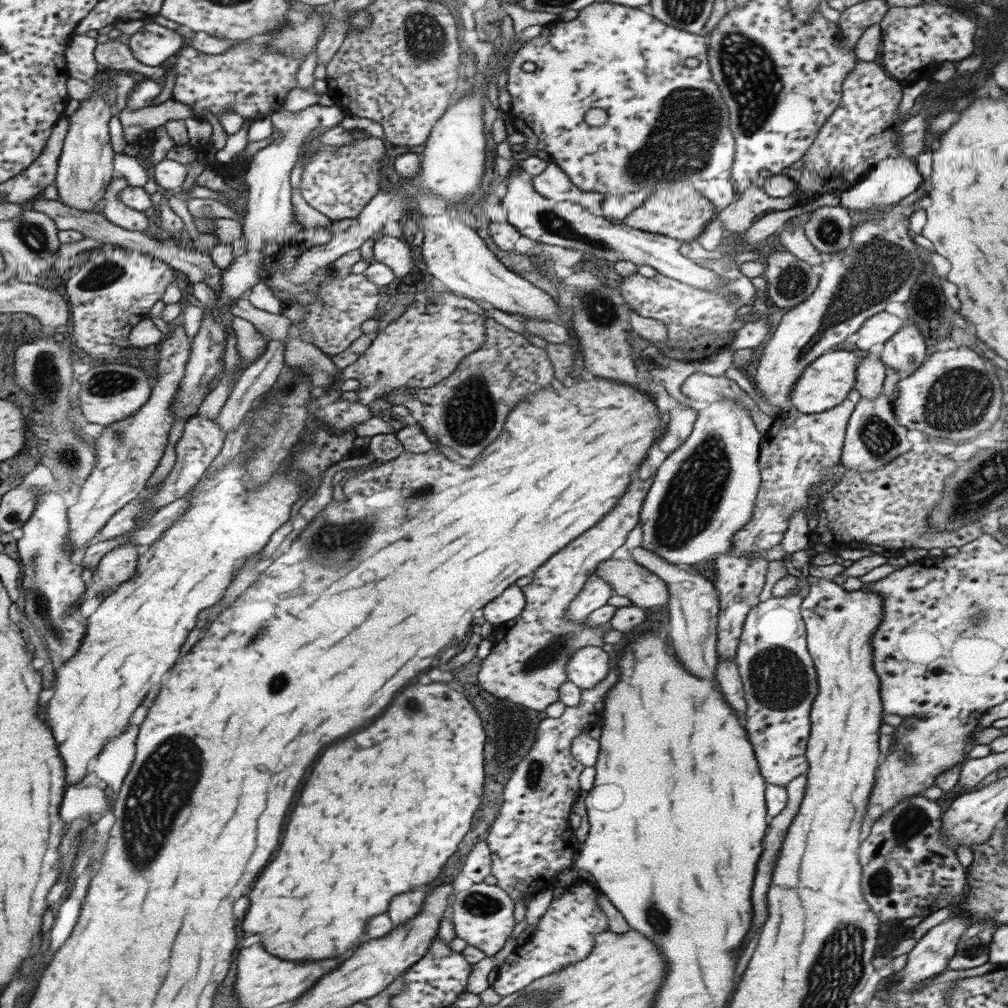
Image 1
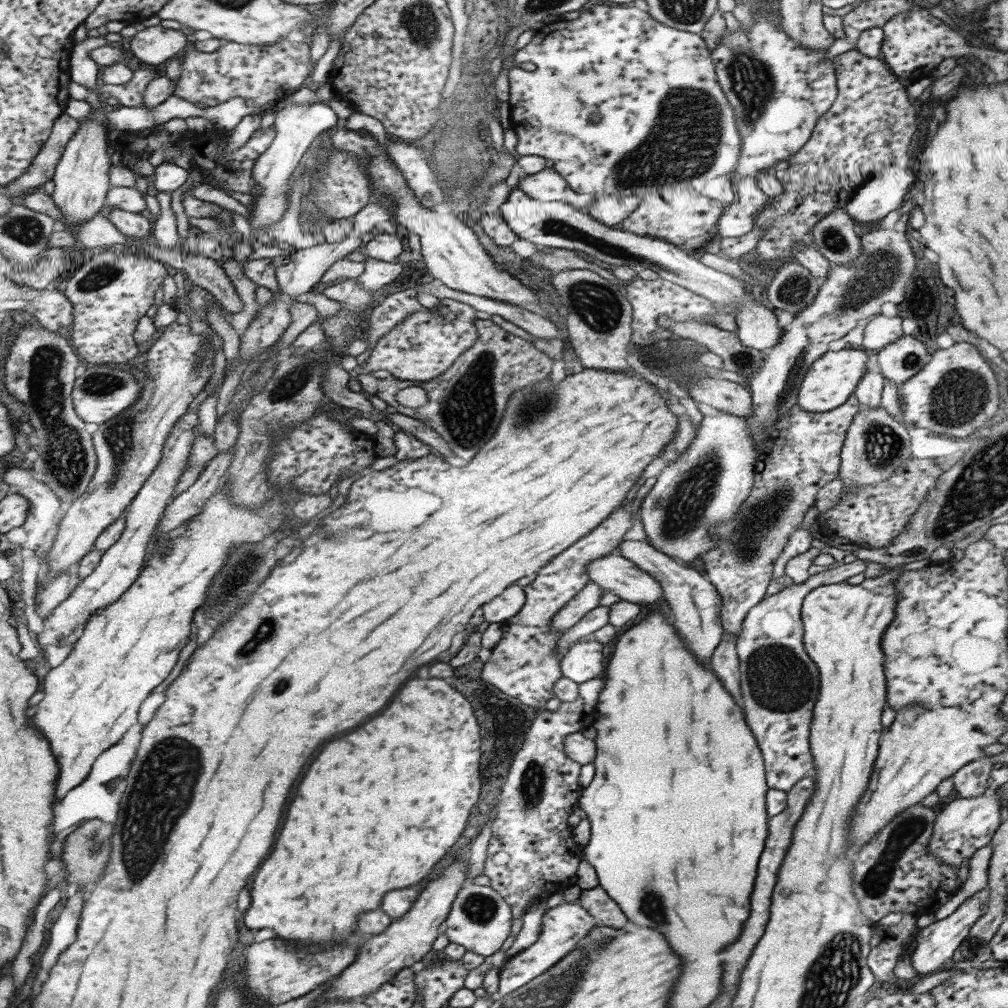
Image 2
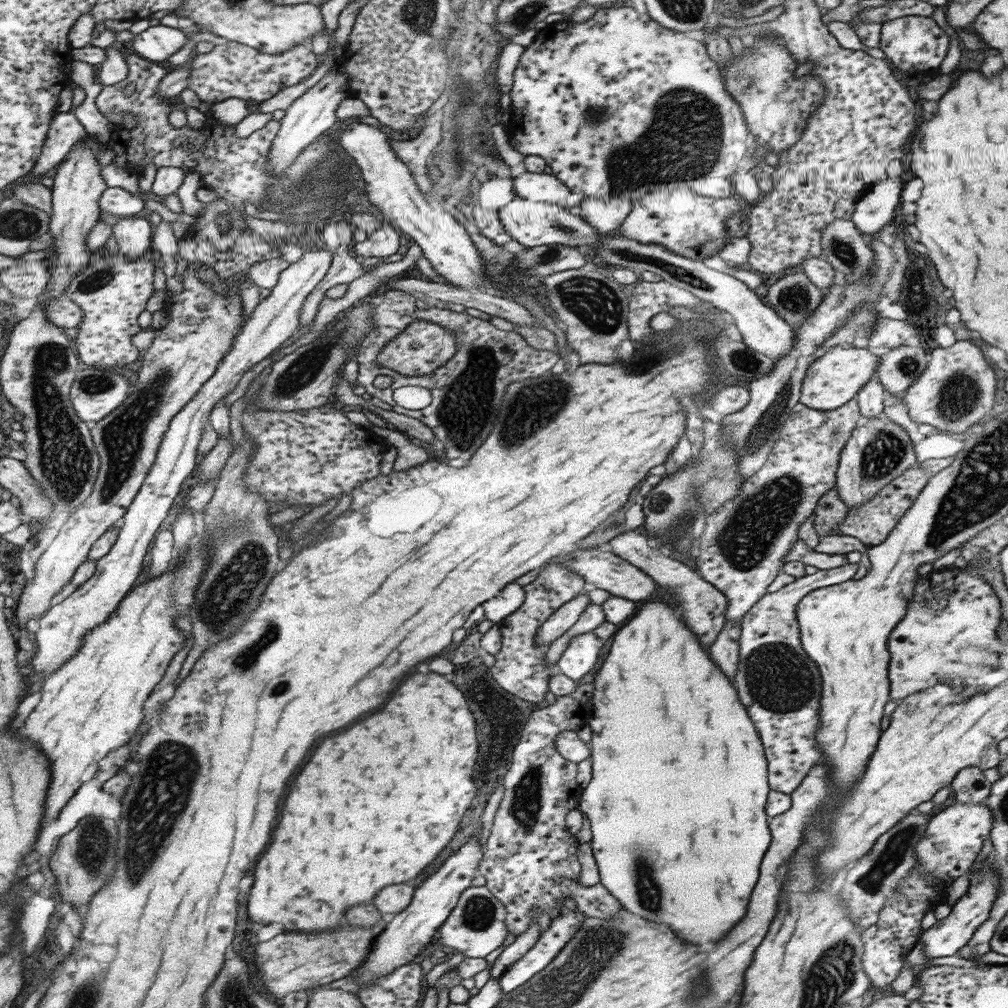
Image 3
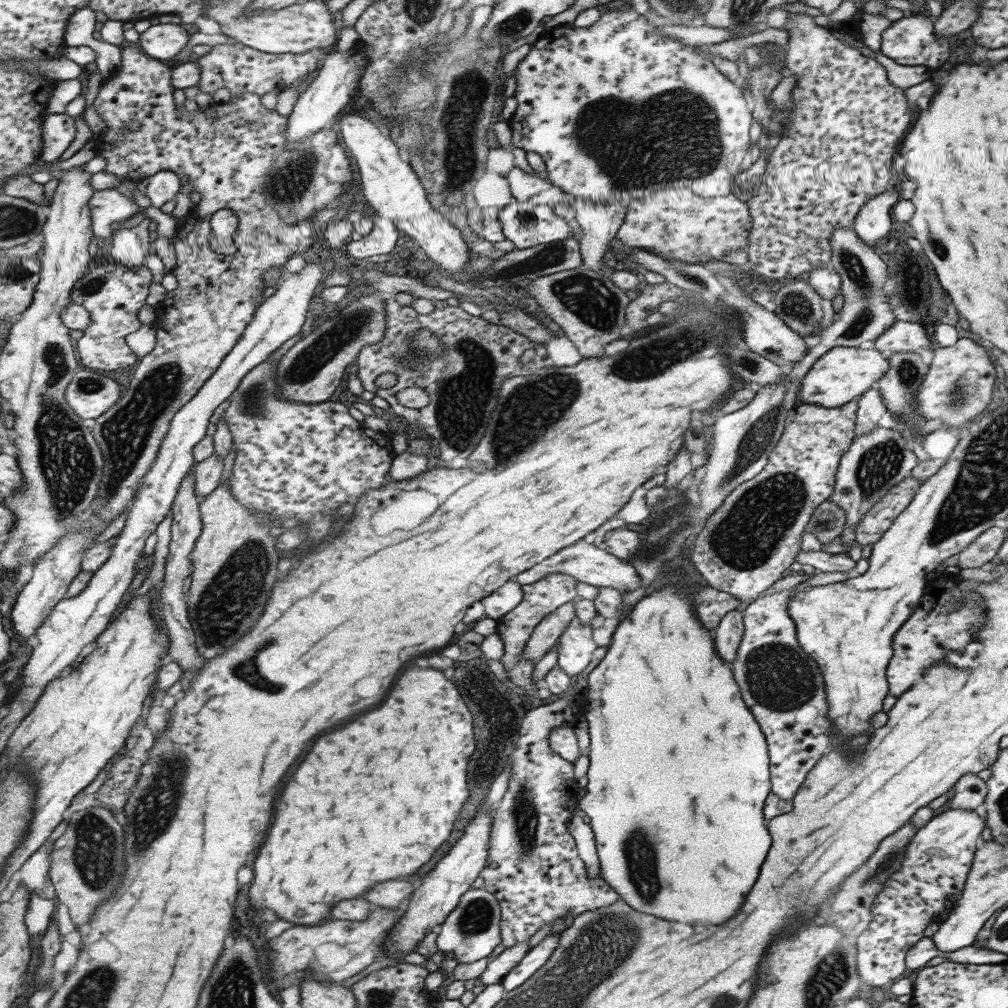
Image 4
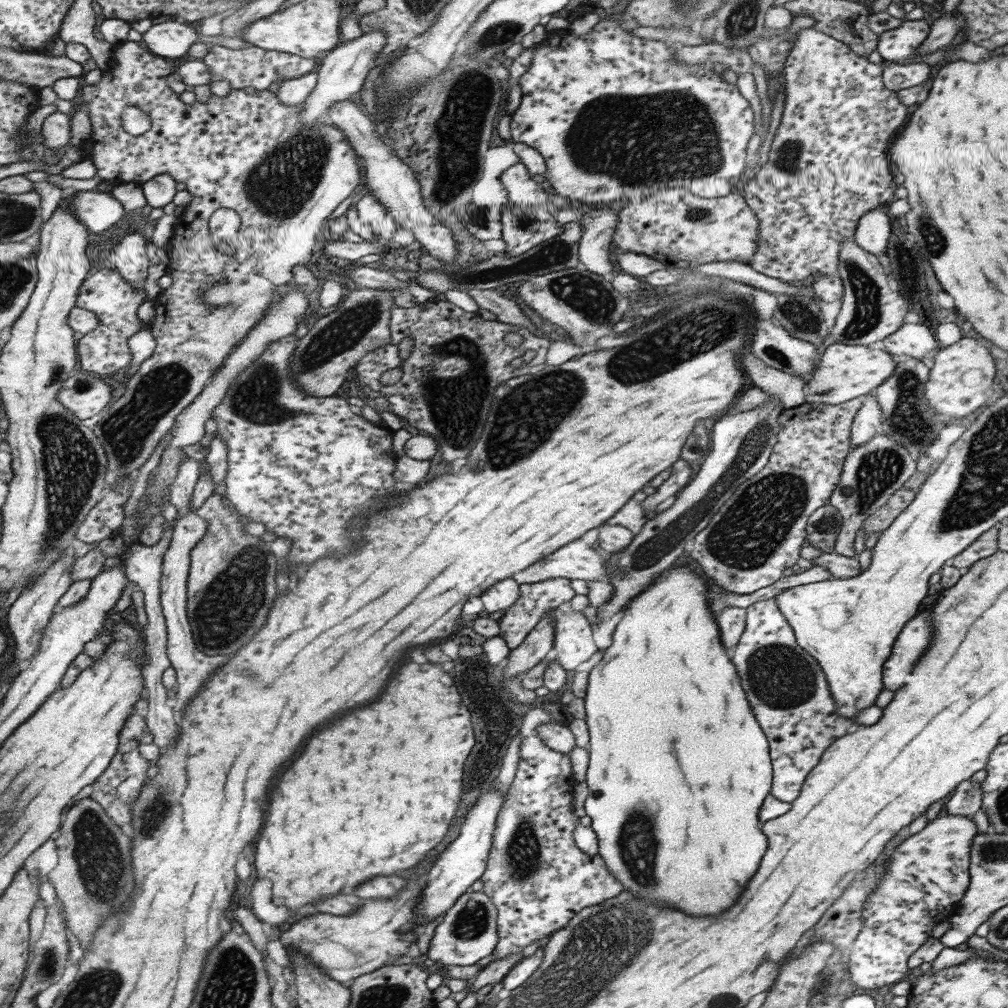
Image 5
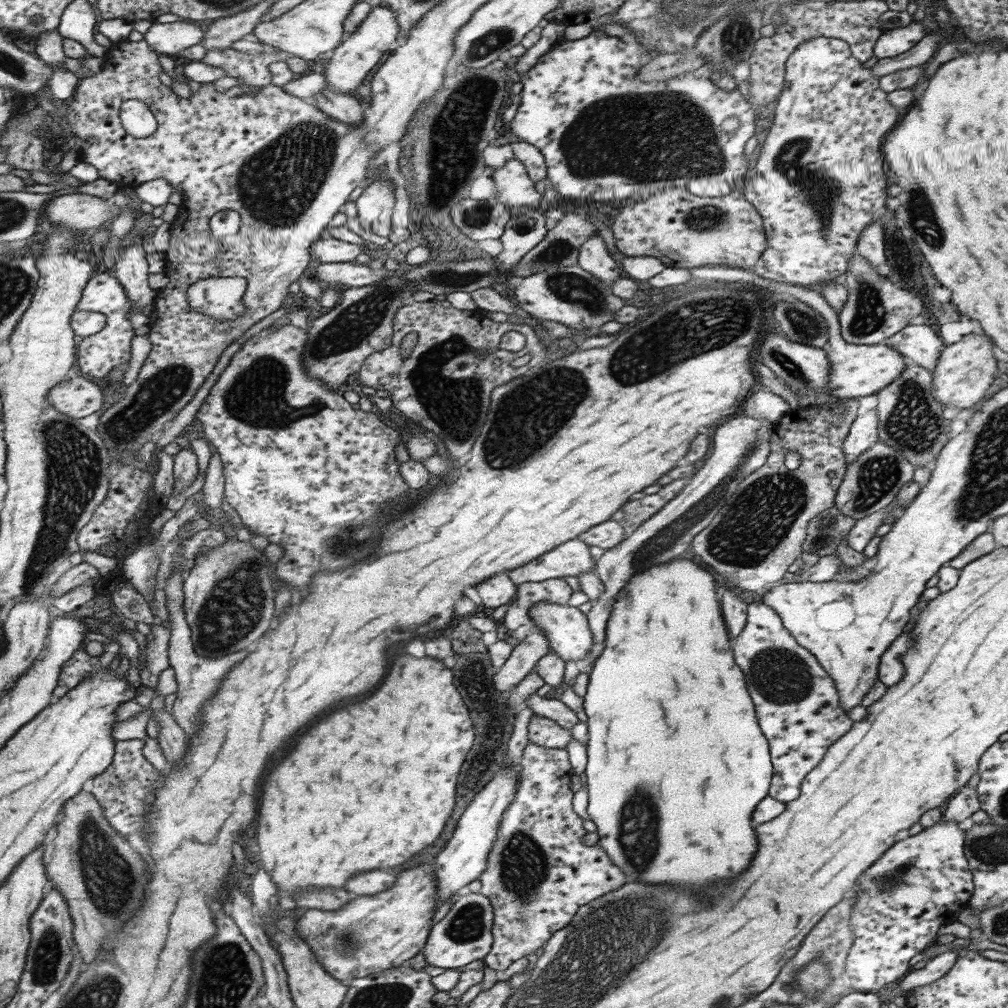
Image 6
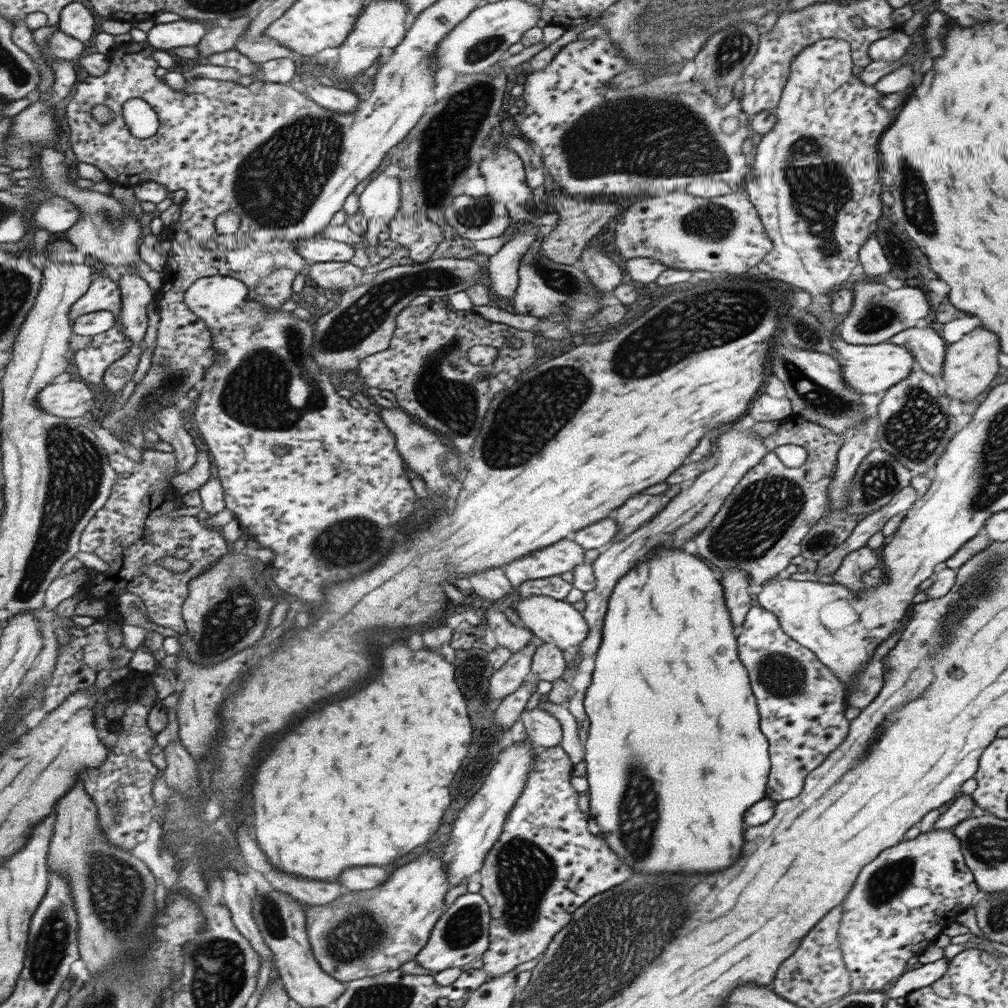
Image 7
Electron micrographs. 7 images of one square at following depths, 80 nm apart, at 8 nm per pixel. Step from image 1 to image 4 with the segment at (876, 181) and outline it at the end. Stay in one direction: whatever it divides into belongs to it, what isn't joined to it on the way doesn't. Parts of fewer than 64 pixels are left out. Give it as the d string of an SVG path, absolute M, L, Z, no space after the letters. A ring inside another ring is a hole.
M895 185L888 187L883 192L870 198L855 215L852 229L857 238L867 247L875 247L875 244L883 243L882 238L889 236L891 219L891 207L897 200Z

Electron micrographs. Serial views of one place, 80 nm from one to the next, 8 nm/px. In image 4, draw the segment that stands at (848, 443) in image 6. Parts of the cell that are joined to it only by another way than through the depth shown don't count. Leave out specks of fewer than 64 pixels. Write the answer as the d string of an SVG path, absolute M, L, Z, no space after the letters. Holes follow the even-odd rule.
M875 384L856 398L856 401L858 407L854 420L854 435L859 436L867 434L878 426L877 420L885 414L886 406L882 403L881 395Z

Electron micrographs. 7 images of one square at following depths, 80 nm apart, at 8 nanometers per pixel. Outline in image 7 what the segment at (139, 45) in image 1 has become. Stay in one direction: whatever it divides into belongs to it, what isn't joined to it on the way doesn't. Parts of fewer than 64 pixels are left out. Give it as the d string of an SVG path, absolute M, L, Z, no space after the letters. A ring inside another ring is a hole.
M179 19L169 23L154 23L146 32L146 41L153 49L168 52L177 47L194 48L205 33L205 28L197 21Z

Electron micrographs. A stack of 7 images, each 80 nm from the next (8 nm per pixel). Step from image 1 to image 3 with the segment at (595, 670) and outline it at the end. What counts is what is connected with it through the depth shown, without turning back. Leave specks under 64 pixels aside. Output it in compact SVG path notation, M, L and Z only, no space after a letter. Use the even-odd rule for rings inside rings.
M591 632L572 636L560 658L555 662L556 671L571 680L583 678L587 672L593 670L597 652L602 646L603 641Z

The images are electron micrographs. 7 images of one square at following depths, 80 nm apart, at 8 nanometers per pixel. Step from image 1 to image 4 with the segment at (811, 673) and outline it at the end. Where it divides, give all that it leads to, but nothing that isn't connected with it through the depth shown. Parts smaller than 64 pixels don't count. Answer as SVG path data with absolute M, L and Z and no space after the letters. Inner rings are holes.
M815 572L813 576L802 580L793 588L753 600L741 611L744 629L730 669L745 706L749 708L759 725L759 730L763 733L769 760L770 793L783 801L792 801L806 774L835 742L832 724L826 715L828 706L825 700L824 682L817 663L801 650L796 641L795 625L787 613L790 601L788 598L805 587L841 582L847 580L845 578L847 572Z

